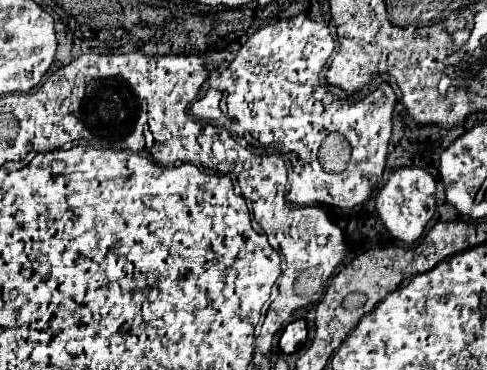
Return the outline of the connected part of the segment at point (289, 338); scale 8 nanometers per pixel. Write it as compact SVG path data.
M294 320L294 322L290 322L286 328L284 328L284 332L282 332L282 336L280 336L280 350L284 352L284 354L294 354L296 350L300 350L302 348L302 344L306 342L306 322L304 320Z

